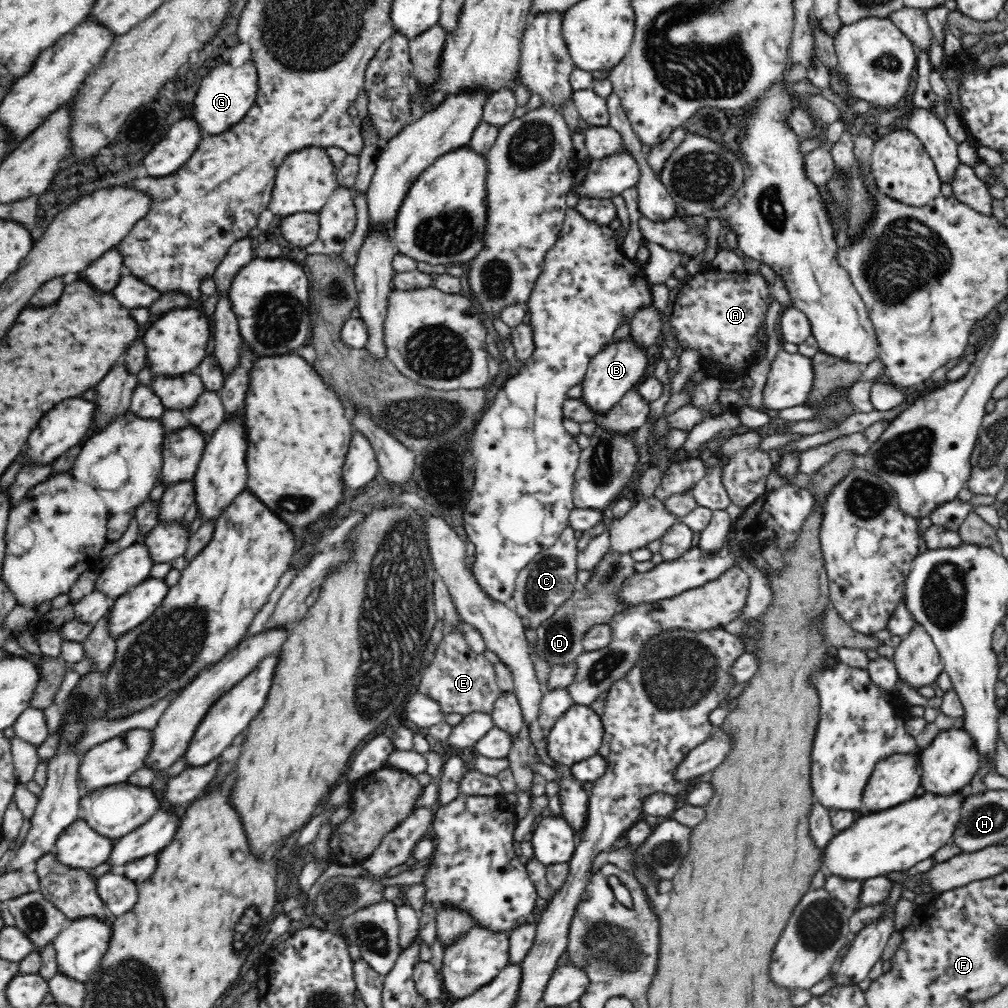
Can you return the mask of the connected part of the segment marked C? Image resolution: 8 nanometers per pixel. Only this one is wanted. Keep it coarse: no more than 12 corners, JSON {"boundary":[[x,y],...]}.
{"boundary":[[574,529],[517,575],[512,607],[535,631],[576,591]]}

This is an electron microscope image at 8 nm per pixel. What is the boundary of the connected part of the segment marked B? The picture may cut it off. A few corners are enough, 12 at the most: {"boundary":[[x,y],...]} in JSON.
{"boundary":[[608,343],[588,365],[580,401],[602,418],[643,379],[644,349]]}

